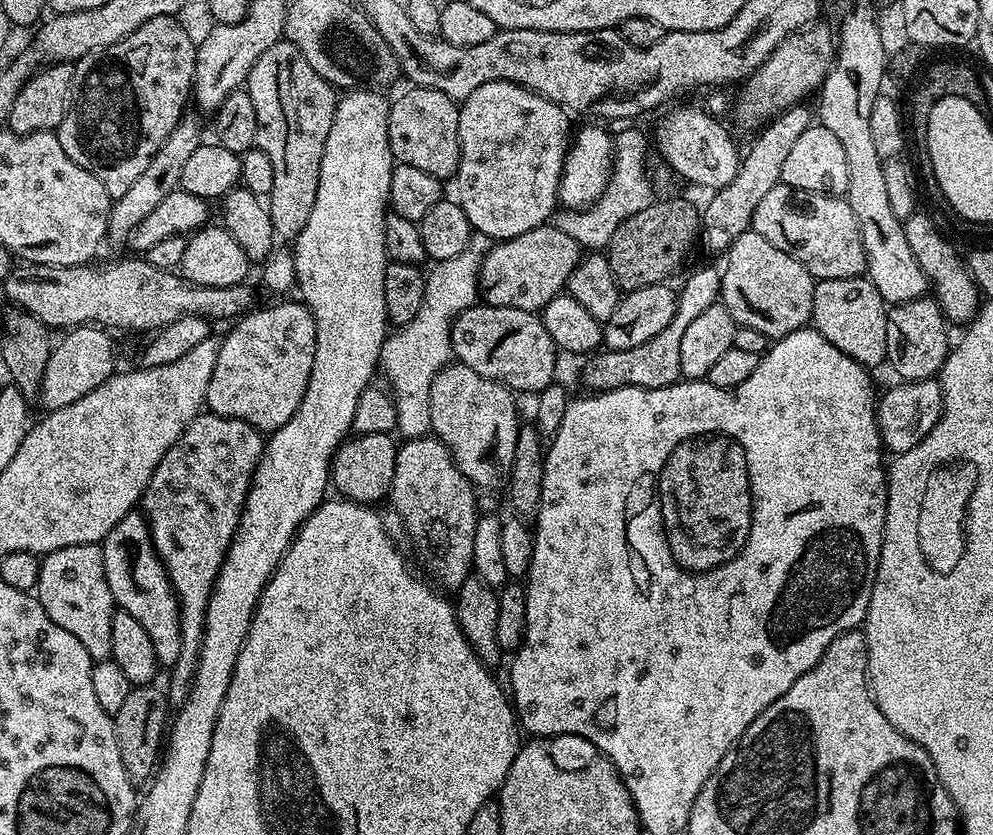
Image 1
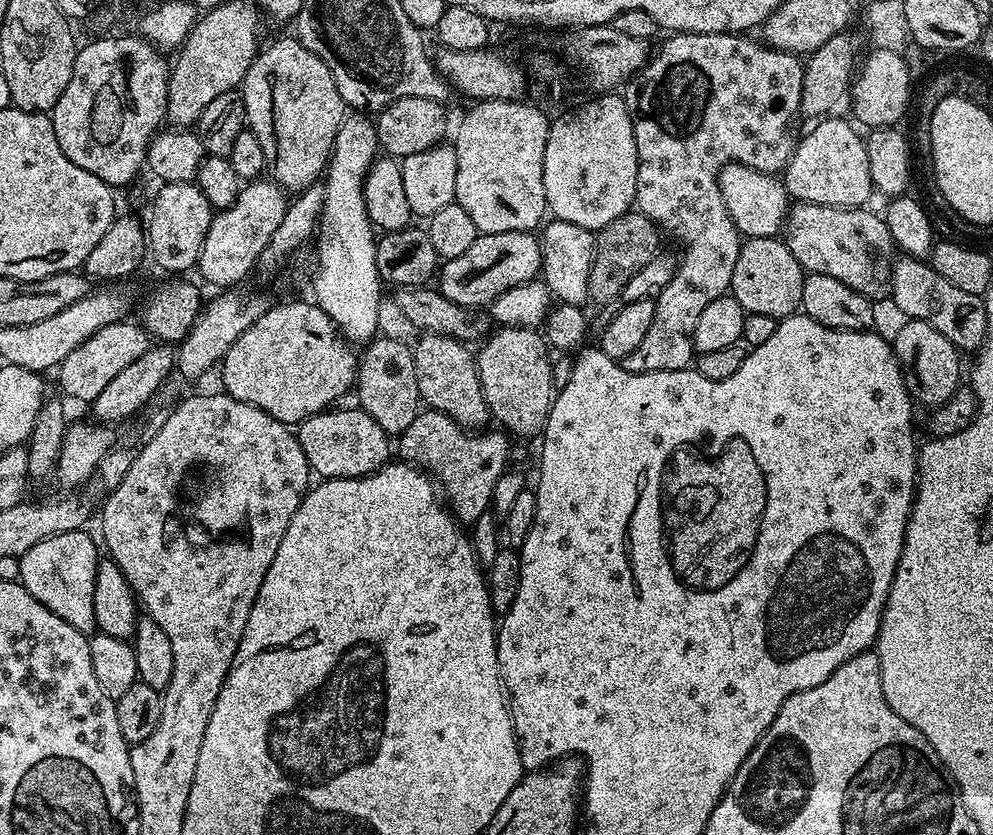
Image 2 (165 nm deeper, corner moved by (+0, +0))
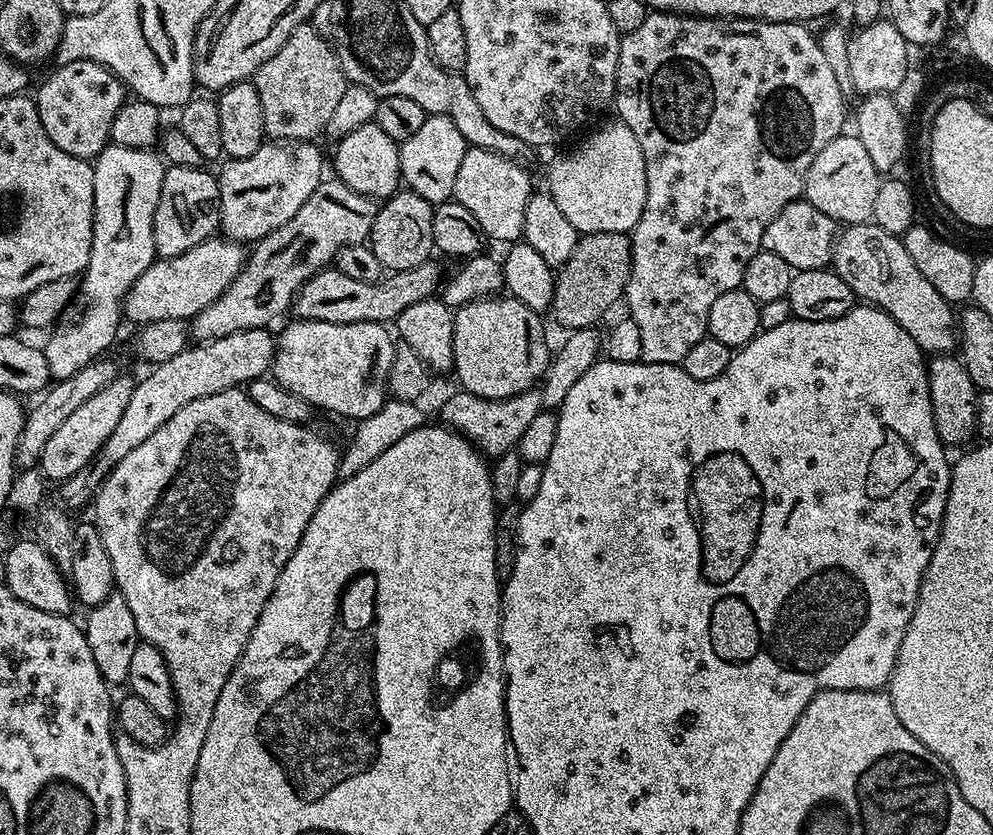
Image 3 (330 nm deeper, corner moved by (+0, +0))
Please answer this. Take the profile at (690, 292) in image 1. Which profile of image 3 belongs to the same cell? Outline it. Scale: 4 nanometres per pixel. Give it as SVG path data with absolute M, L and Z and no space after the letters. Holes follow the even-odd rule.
M649 11L646 22L642 22L642 26L638 26L638 30L633 32L625 32L620 38L620 53L618 54L618 78L616 79L616 98L614 101L614 109L616 108L618 120L624 123L634 132L638 138L638 144L642 148L642 156L645 158L646 170L646 198L645 208L642 210L639 222L633 226L630 231L630 239L632 242L632 265L630 266L630 274L628 275L628 285L624 287L623 299L628 300L627 315L638 326L638 335L642 337L642 354L640 360L645 364L675 364L683 365L686 354L697 344L700 339L708 335L708 319L710 318L710 306L714 306L715 300L722 298L722 294L726 294L730 290L741 287L744 283L744 275L746 274L746 266L750 262L750 258L754 258L754 254L761 251L762 245L760 239L764 233L764 228L770 226L770 222L774 222L777 214L786 207L790 202L801 199L804 195L804 183L806 182L806 174L810 170L810 162L814 162L814 158L818 158L822 146L826 146L826 142L830 142L835 136L841 135L845 131L844 128L844 100L846 93L838 86L838 78L834 78L834 70L830 67L830 62L826 62L826 54L822 54L822 46L820 45L817 33L811 32L811 27L805 26L803 23L791 20L790 22L770 22L769 20L738 20L735 18L717 18L715 16L682 16L678 12L657 12Z

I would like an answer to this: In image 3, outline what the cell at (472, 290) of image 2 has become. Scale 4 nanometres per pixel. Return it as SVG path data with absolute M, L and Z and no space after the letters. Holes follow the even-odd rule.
M436 258L422 262L422 266L385 275L378 282L358 282L355 278L342 274L335 266L329 266L323 272L311 276L302 286L302 290L292 302L291 311L296 312L295 315L302 320L335 324L374 322L387 325L389 322L395 322L402 310L406 310L406 306L433 299L441 284L440 264Z

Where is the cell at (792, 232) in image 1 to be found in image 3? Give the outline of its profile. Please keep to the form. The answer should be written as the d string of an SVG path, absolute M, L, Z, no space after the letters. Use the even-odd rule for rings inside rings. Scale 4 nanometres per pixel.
M874 222L849 224L836 237L831 267L857 298L890 314L914 338L921 352L948 354L957 347L958 316L952 313L955 312L953 305L914 266L901 237L882 230Z

